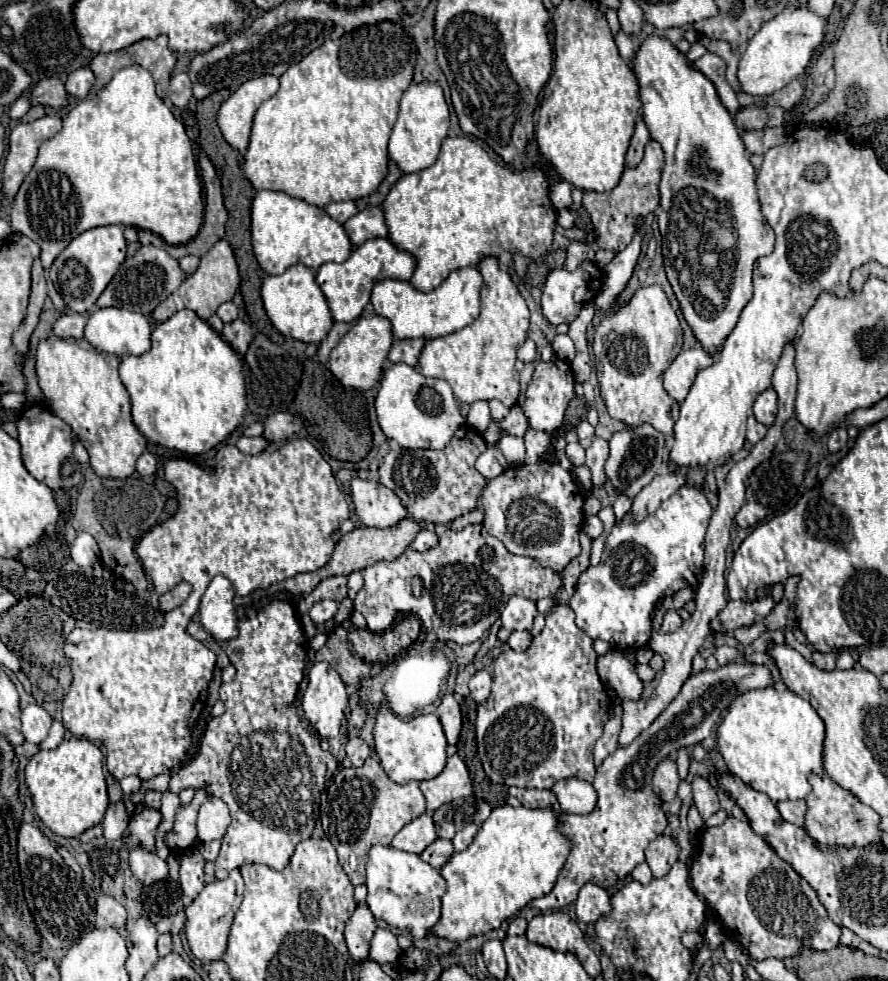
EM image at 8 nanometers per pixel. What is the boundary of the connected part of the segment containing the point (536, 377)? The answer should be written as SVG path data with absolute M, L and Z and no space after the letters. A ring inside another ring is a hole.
M552 356L548 362L536 360L532 382L528 384L526 392L520 396L518 406L522 406L522 412L526 414L526 418L530 422L530 428L552 434L554 430L558 430L562 426L564 410L566 410L570 398L574 398L574 374L572 374L572 368L570 368L570 364L566 360L560 360L558 356Z

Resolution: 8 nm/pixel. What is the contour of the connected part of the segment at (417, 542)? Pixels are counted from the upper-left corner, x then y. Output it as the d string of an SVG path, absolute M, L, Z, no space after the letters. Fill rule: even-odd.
M422 528L422 530L418 532L418 536L414 538L414 542L410 544L410 548L416 550L416 552L426 552L426 550L434 548L436 544L438 544L436 532L434 532L432 528Z

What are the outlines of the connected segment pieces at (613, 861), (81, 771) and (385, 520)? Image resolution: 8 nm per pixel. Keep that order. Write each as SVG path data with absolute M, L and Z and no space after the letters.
M726 664L718 670L704 670L688 678L668 708L634 742L620 746L596 770L592 782L598 794L596 808L588 816L560 816L558 830L572 842L572 848L552 892L534 900L532 906L540 910L558 910L572 904L586 882L594 882L608 890L630 876L632 870L644 862L646 846L664 834L668 826L660 800L652 792L654 766L680 746L692 746L708 738L738 694L752 688L766 688L770 684L770 670L756 664Z
M72 736L54 750L38 750L26 764L24 780L32 794L36 814L58 836L78 838L84 830L104 820L108 794L102 772L102 752L90 740Z
M352 480L352 500L356 516L370 528L392 528L406 518L406 508L386 486L370 480Z

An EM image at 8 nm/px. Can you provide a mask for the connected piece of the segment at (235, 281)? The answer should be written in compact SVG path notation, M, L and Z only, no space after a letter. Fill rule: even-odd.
M220 240L202 256L198 270L194 274L190 274L182 282L182 286L174 294L170 294L170 298L166 298L166 302L162 302L152 312L152 318L154 318L154 322L166 322L174 312L188 308L188 310L194 310L202 320L208 320L222 302L232 300L234 292L238 290L238 284L240 284L240 276L238 276L238 266L236 266L232 248L226 240Z

